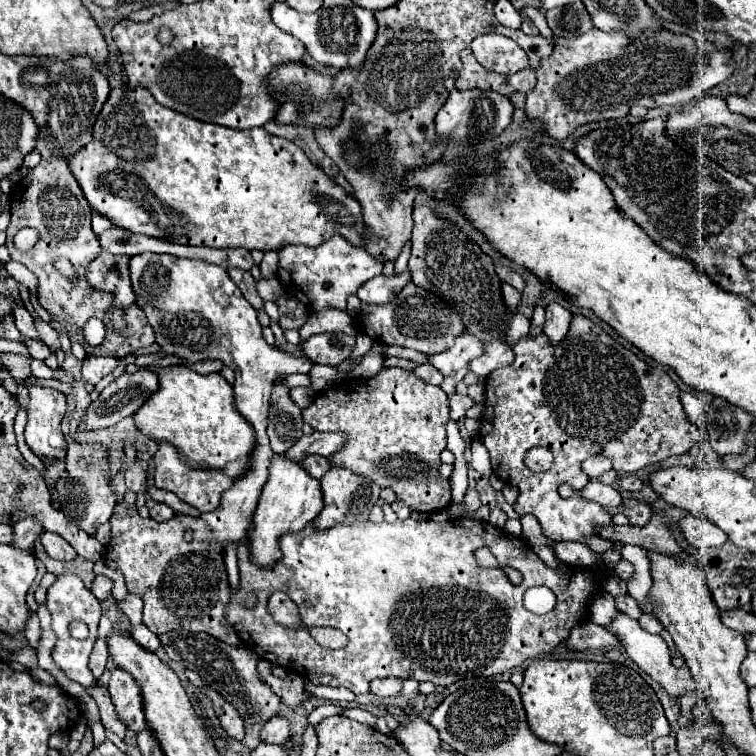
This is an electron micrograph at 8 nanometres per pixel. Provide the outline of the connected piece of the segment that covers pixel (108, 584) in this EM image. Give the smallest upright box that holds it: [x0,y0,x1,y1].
[92,575,114,601]

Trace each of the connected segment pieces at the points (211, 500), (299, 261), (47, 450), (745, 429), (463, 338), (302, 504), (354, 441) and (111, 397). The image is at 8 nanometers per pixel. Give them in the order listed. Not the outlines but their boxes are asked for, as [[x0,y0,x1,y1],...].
[[154,441,234,511],[278,235,384,311],[26,375,66,459],[706,399,754,455],[428,335,482,395],[248,455,324,567],[302,367,450,511],[80,369,158,429]]

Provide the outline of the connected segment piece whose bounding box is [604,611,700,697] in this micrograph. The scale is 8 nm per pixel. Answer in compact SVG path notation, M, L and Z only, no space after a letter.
M618 611L618 615L612 617L612 621L610 621L608 625L604 625L604 629L610 631L614 637L618 637L620 643L622 643L622 647L626 649L628 657L630 657L638 667L642 667L656 683L660 683L670 695L678 697L678 695L682 695L684 691L696 691L696 693L700 695L698 683L694 681L690 669L688 669L686 665L684 665L684 667L674 667L674 665L672 665L670 651L668 651L664 639L662 639L660 635L652 635L652 633L644 631L644 629L638 625L638 621L630 619L628 615L624 615L624 613L620 613L620 611Z

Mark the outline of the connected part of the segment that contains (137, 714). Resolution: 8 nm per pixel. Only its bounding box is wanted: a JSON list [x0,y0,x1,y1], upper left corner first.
[108,667,146,733]

